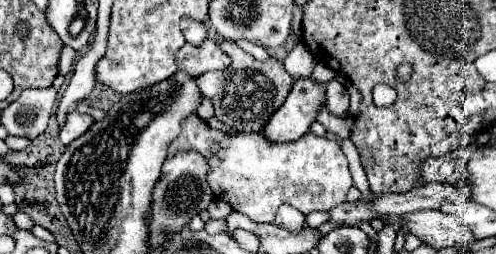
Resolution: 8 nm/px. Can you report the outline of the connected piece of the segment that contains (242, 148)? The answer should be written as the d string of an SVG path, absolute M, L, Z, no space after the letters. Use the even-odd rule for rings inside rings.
M189 115L185 119L185 137L175 141L175 153L179 151L199 151L207 159L209 175L207 183L213 195L231 205L233 211L247 215L257 223L273 223L273 217L281 205L293 205L301 213L311 211L329 211L331 207L345 201L347 191L353 187L353 179L349 173L347 159L337 141L329 141L325 137L317 137L313 133L305 133L297 141L273 143L263 133L225 133L209 127L201 117Z

